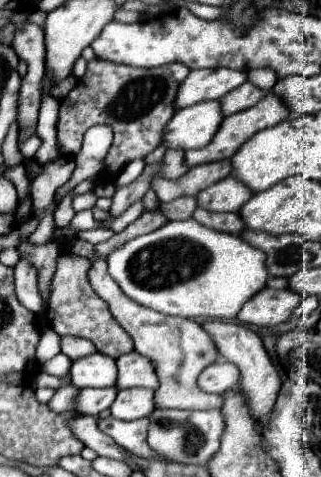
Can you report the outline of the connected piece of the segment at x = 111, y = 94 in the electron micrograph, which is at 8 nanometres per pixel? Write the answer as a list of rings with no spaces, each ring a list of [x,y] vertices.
[[[101,59],[89,61],[85,77],[79,79],[77,87],[65,97],[65,101],[61,101],[57,125],[59,147],[69,157],[77,155],[83,135],[89,127],[111,125],[115,131],[115,139],[107,155],[107,171],[103,173],[103,179],[113,181],[117,173],[121,173],[119,169],[123,169],[125,163],[137,157],[145,157],[163,141],[165,127],[177,111],[175,95],[187,75],[189,67],[185,67],[183,63],[163,65],[157,69],[139,69]]]

